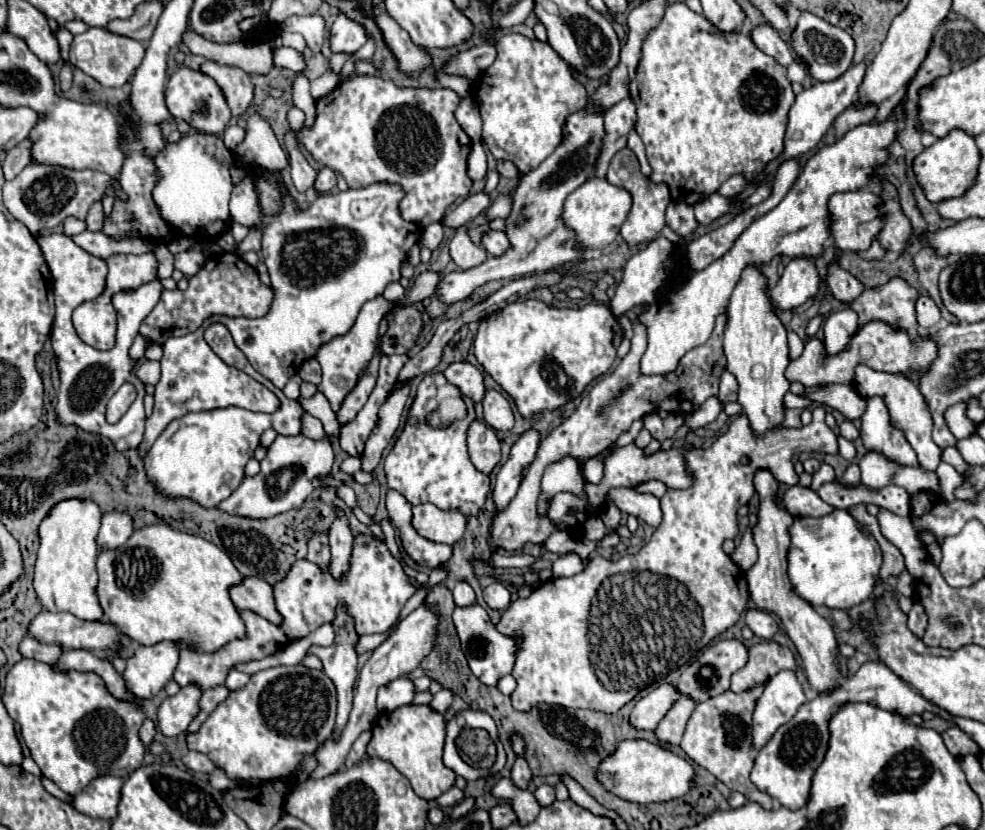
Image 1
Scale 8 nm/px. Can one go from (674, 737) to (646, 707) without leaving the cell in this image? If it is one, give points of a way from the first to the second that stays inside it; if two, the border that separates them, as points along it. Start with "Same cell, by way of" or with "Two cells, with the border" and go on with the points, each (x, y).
Two cells, with the border (655, 730), (658, 727), (658, 723), (668, 714), (668, 711), (672, 710), (674, 703), (680, 699), (681, 694)

